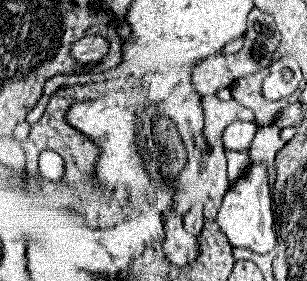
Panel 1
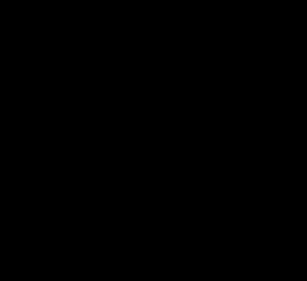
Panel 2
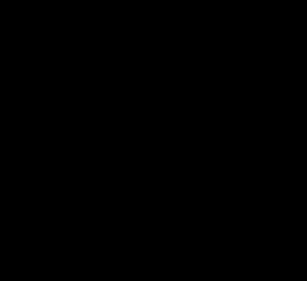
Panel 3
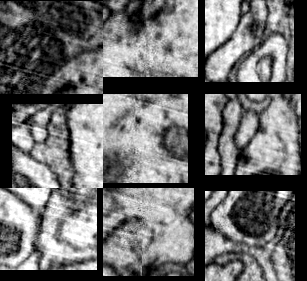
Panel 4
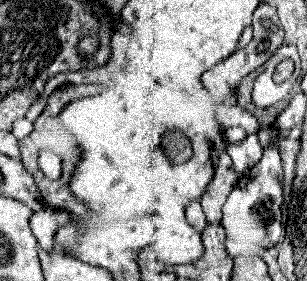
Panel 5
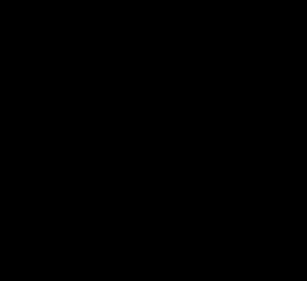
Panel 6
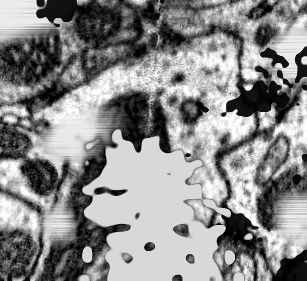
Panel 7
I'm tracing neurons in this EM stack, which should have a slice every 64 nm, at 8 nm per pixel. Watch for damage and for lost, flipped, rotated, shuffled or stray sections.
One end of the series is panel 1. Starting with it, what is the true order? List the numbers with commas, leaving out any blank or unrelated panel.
1, 5, 4, 7

